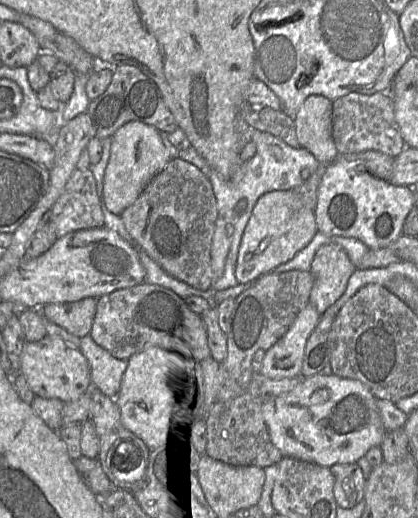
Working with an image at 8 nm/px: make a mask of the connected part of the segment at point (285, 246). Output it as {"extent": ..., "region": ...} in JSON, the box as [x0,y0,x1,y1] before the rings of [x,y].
{"extent":[235,189,317,285],"region":[[[298,189],[262,195],[253,209],[239,248],[235,268],[238,285],[250,284],[291,260],[317,232],[314,211],[305,206]]]}

